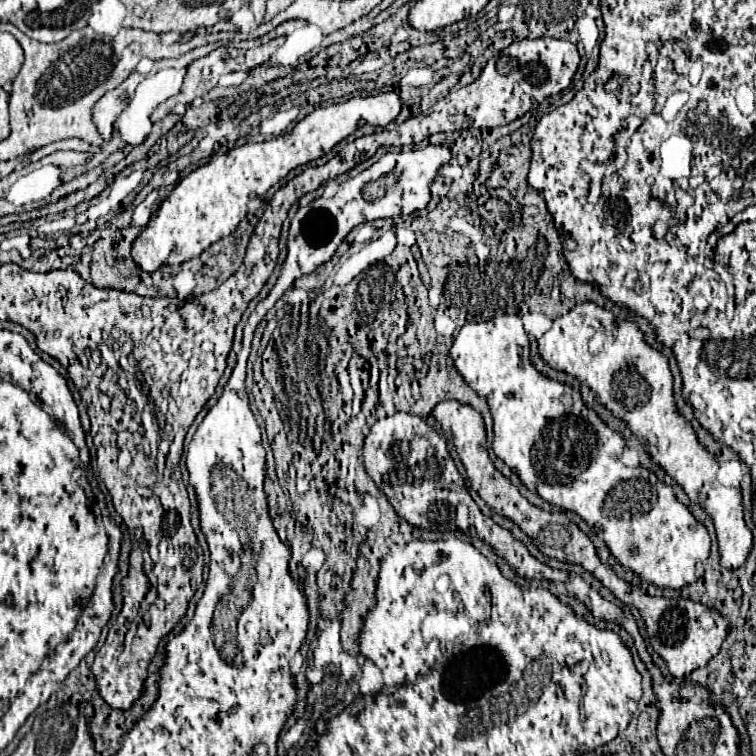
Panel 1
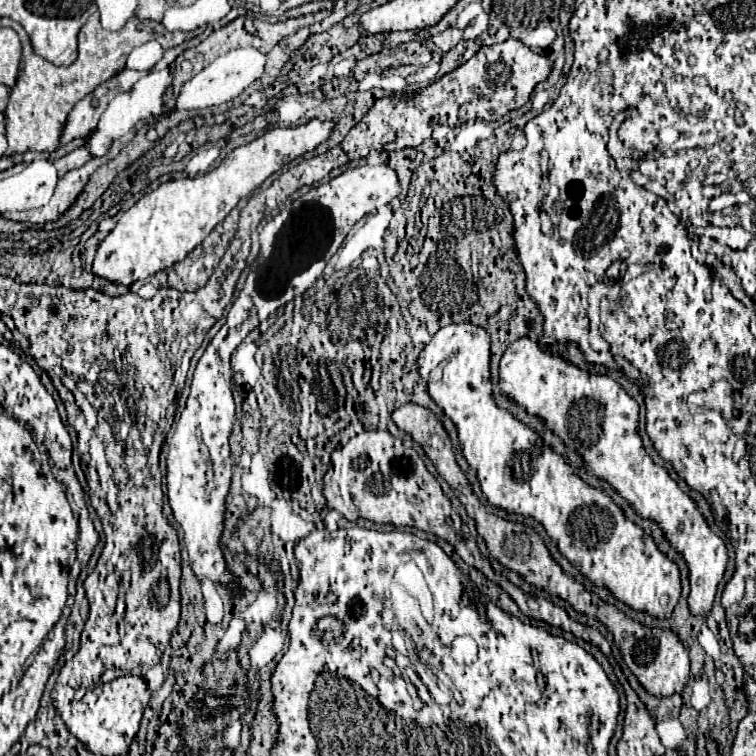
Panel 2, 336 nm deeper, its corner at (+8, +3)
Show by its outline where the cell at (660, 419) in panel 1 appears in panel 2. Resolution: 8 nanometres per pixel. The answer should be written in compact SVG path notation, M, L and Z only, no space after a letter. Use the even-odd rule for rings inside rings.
M528 336L518 338L504 352L500 360L500 390L528 414L544 418L546 426L552 428L566 446L582 454L588 470L610 482L616 492L632 504L636 514L652 518L662 526L666 538L684 556L690 568L692 590L688 606L692 614L706 614L712 608L718 582L726 572L728 550L724 540L708 528L698 504L682 492L666 468L656 464L646 452L638 434L640 404L614 378L578 368Z

